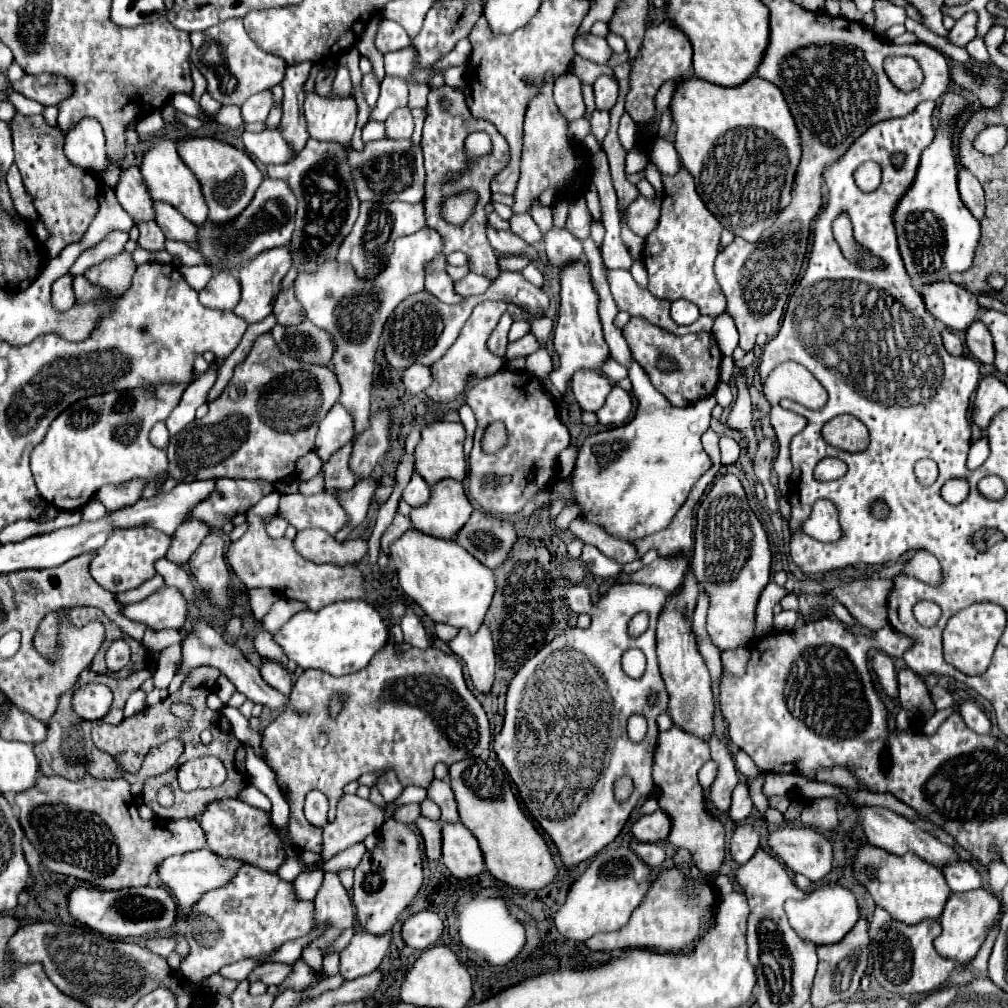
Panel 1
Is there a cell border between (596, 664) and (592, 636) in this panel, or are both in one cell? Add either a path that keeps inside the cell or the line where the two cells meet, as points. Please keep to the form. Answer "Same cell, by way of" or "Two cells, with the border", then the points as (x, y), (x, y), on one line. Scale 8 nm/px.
Same cell, by way of (596, 650)

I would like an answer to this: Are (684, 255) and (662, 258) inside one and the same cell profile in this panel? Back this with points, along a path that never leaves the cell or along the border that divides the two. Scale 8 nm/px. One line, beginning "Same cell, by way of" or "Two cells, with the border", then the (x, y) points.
Same cell, by way of (673, 256)

